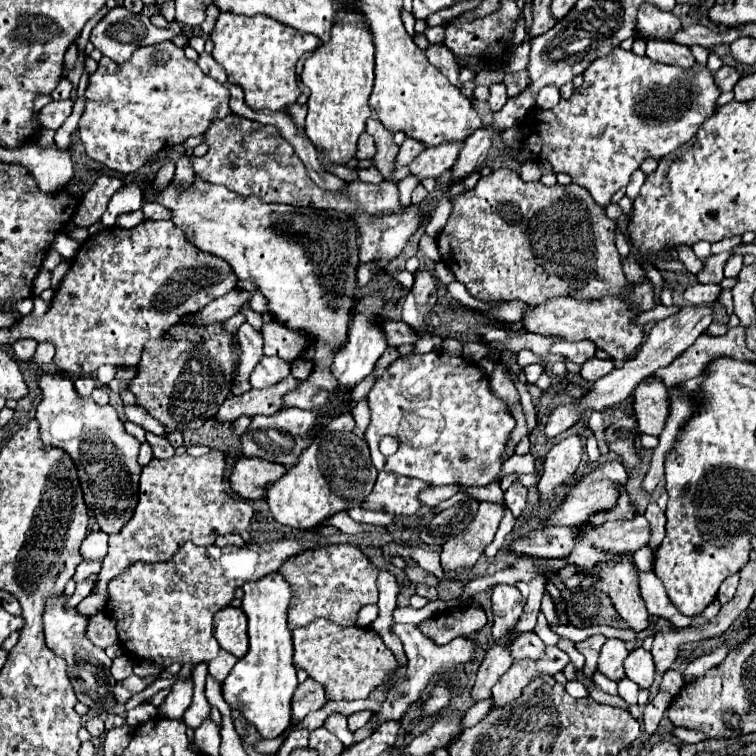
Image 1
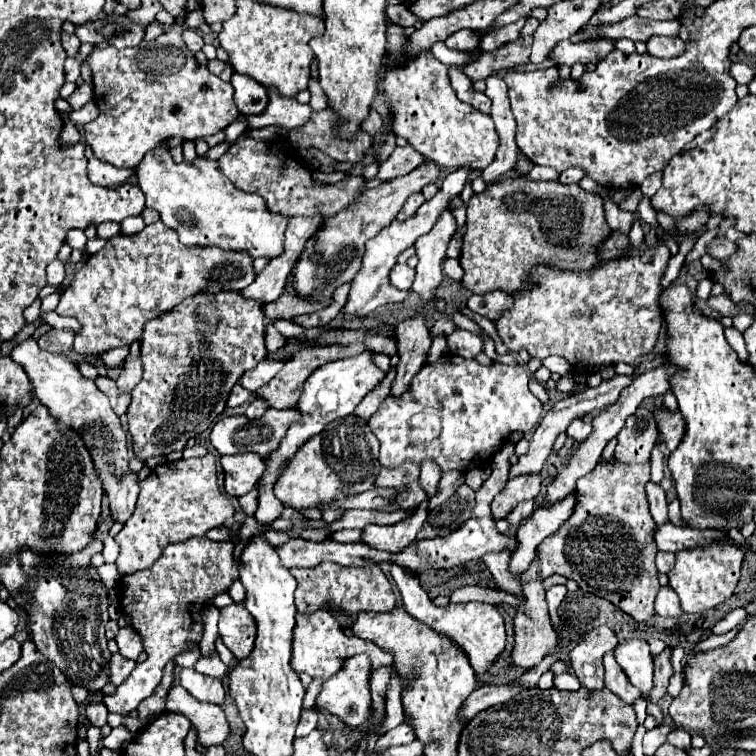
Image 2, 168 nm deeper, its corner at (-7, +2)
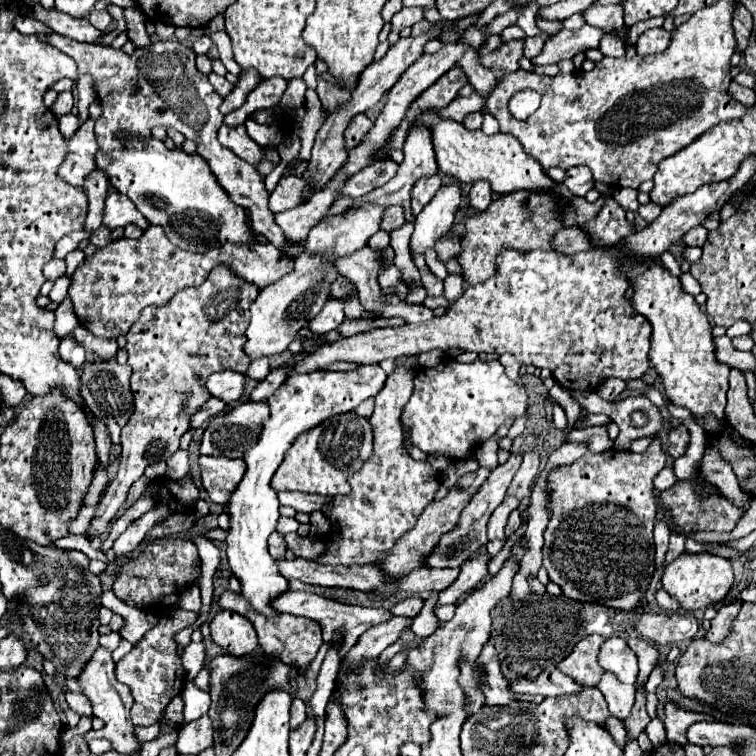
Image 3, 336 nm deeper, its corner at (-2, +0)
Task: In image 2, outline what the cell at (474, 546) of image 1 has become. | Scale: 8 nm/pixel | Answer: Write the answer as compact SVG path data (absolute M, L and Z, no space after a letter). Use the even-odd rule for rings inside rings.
M527 474L527 476L517 476L511 478L505 488L495 496L493 504L491 504L491 512L493 512L493 520L503 520L507 518L507 514L521 502L521 500L531 500L539 494L539 486L541 486L541 476L537 474Z

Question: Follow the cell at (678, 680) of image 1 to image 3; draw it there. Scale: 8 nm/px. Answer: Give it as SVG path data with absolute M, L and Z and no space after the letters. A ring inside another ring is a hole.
M732 602L732 604L718 608L718 614L716 614L716 618L712 618L712 626L706 632L706 638L710 642L722 642L728 636L730 628L732 628L732 620L740 612L740 606L742 606L742 602Z

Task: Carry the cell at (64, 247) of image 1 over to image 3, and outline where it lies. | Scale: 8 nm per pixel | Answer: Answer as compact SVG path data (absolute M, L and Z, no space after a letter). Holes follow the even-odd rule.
M62 276L54 282L52 292L50 292L50 300L60 304L64 298L66 298L66 292L68 292L68 286L70 286L71 280L68 280L68 276Z

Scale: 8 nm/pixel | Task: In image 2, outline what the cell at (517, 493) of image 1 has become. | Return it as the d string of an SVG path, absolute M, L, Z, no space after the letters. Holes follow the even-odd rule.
M525 500L525 502L521 502L509 516L507 516L507 522L509 524L521 524L523 520L527 520L531 514L533 514L533 510L535 510L535 502L533 500Z

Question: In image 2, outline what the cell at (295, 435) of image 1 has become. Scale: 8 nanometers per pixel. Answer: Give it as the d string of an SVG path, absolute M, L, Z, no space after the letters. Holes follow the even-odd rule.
M291 408L291 410L267 410L263 418L257 420L247 420L245 416L225 416L221 418L213 430L211 430L211 444L217 448L219 454L239 454L239 452L257 452L261 458L269 458L281 444L283 436L287 434L287 428L293 422L301 420L301 412Z

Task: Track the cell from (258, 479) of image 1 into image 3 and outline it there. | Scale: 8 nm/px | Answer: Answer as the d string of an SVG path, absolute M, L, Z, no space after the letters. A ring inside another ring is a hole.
M200 456L200 482L202 488L208 492L208 498L216 504L226 504L230 492L242 480L242 472L246 472L246 464L242 460L230 458L214 458L214 456Z

